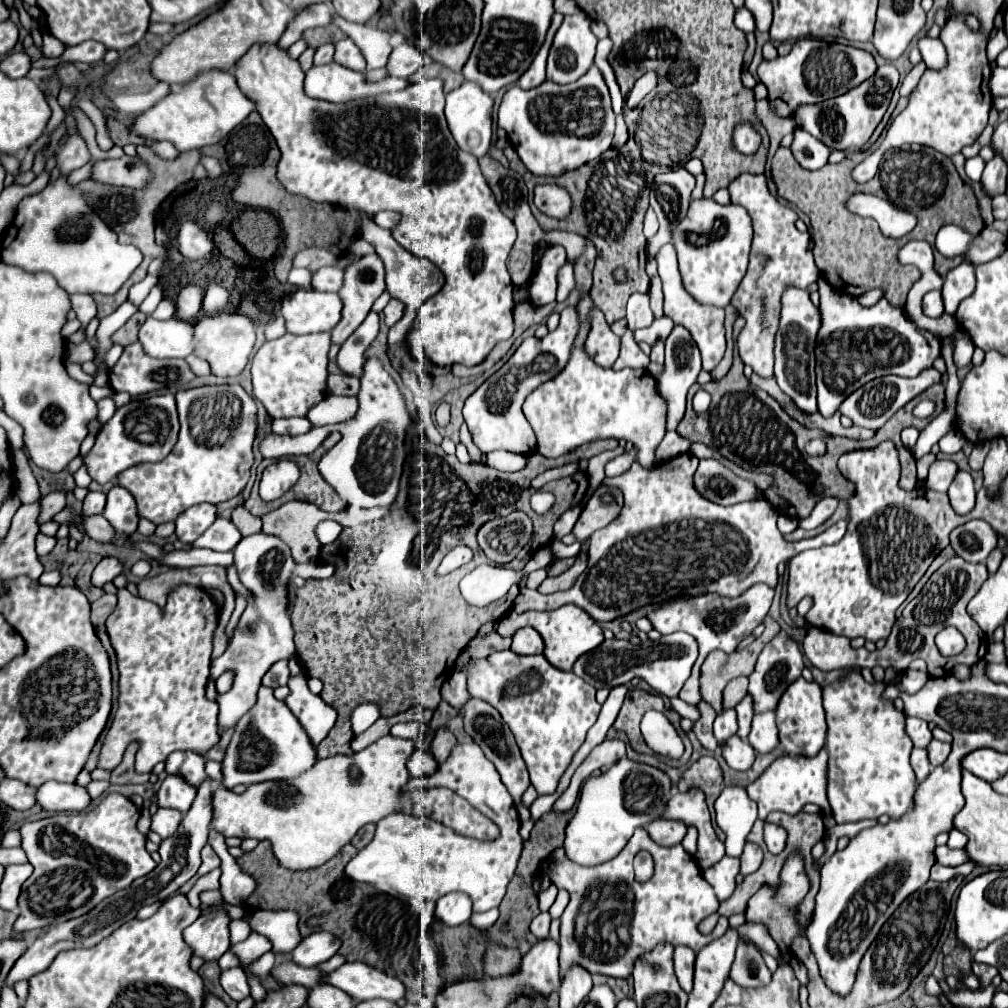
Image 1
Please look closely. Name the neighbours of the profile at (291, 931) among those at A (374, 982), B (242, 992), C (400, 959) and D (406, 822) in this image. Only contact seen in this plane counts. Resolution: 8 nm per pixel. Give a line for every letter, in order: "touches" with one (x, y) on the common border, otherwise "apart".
A: apart
B: apart
C: touches (280, 910)
D: apart

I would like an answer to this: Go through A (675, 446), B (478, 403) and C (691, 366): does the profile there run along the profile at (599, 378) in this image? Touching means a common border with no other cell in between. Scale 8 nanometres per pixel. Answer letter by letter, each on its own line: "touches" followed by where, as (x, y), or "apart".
A: touches (658, 446)
B: touches (549, 379)
C: touches (665, 400)

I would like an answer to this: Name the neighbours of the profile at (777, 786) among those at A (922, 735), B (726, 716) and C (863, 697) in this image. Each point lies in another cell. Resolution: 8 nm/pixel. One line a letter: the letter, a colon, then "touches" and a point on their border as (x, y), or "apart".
A: apart
B: apart
C: touches (825, 780)

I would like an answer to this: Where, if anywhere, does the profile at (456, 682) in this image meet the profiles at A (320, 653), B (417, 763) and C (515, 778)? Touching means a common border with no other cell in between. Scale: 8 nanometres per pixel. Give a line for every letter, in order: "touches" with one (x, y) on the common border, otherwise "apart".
A: touches (443, 683)
B: apart
C: touches (465, 703)

